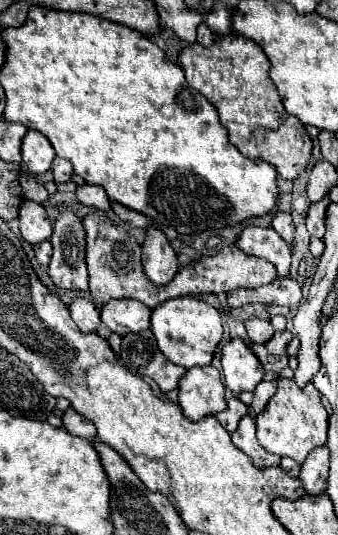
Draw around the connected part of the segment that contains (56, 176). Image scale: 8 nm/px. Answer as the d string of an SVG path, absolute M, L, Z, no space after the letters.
M55 158L53 160L53 182L55 184L63 184L63 182L69 182L71 176L73 176L73 166L69 160L63 160L63 158Z

